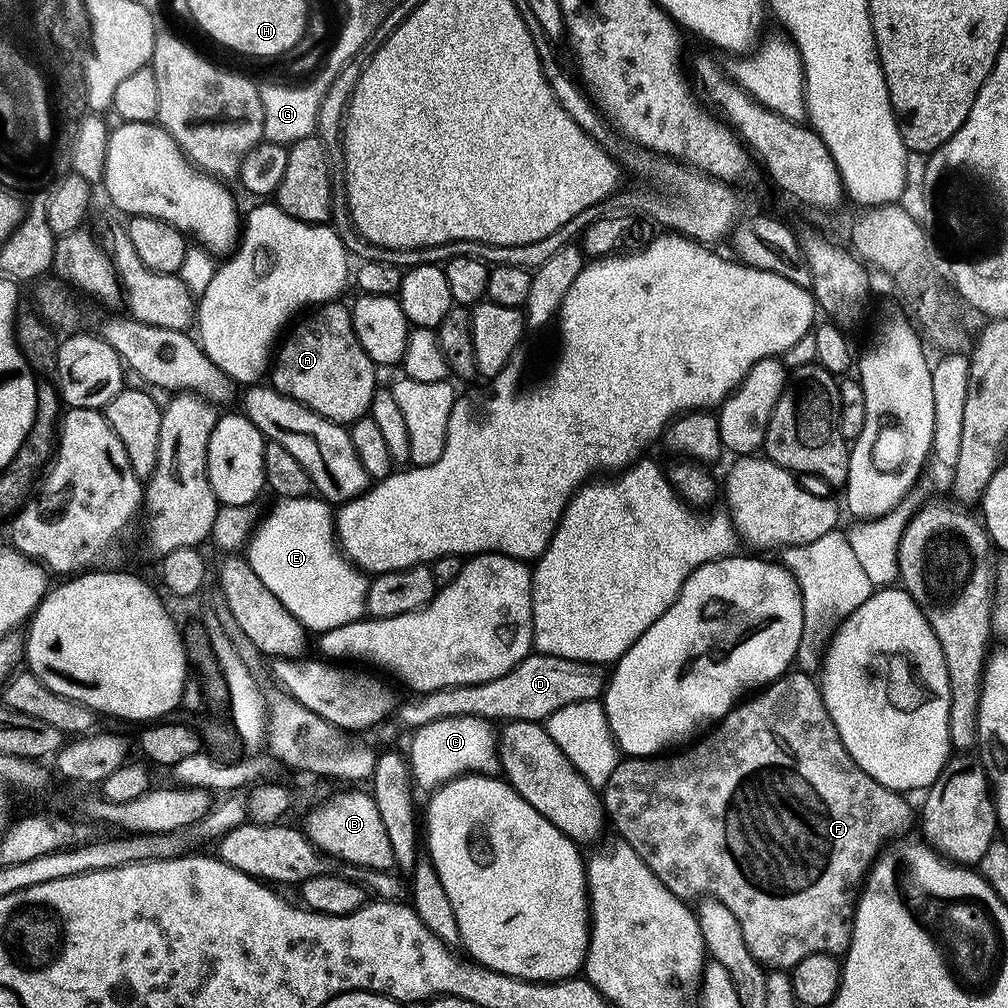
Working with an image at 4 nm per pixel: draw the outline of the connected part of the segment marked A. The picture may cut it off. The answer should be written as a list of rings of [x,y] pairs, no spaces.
[[[340,303],[319,305],[303,317],[305,320],[292,333],[289,331],[283,337],[284,345],[282,340],[270,364],[270,384],[282,395],[296,400],[318,415],[348,426],[353,420],[369,415],[372,395],[378,387],[378,368],[366,350],[362,350],[354,334],[349,305]]]

